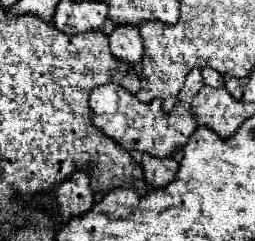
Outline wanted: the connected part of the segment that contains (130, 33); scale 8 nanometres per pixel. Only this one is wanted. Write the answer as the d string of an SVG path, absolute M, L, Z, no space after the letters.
M132 25L114 27L114 31L110 33L110 51L118 59L128 61L132 65L140 63L144 49L142 49L142 39L140 39L138 27L132 27Z

